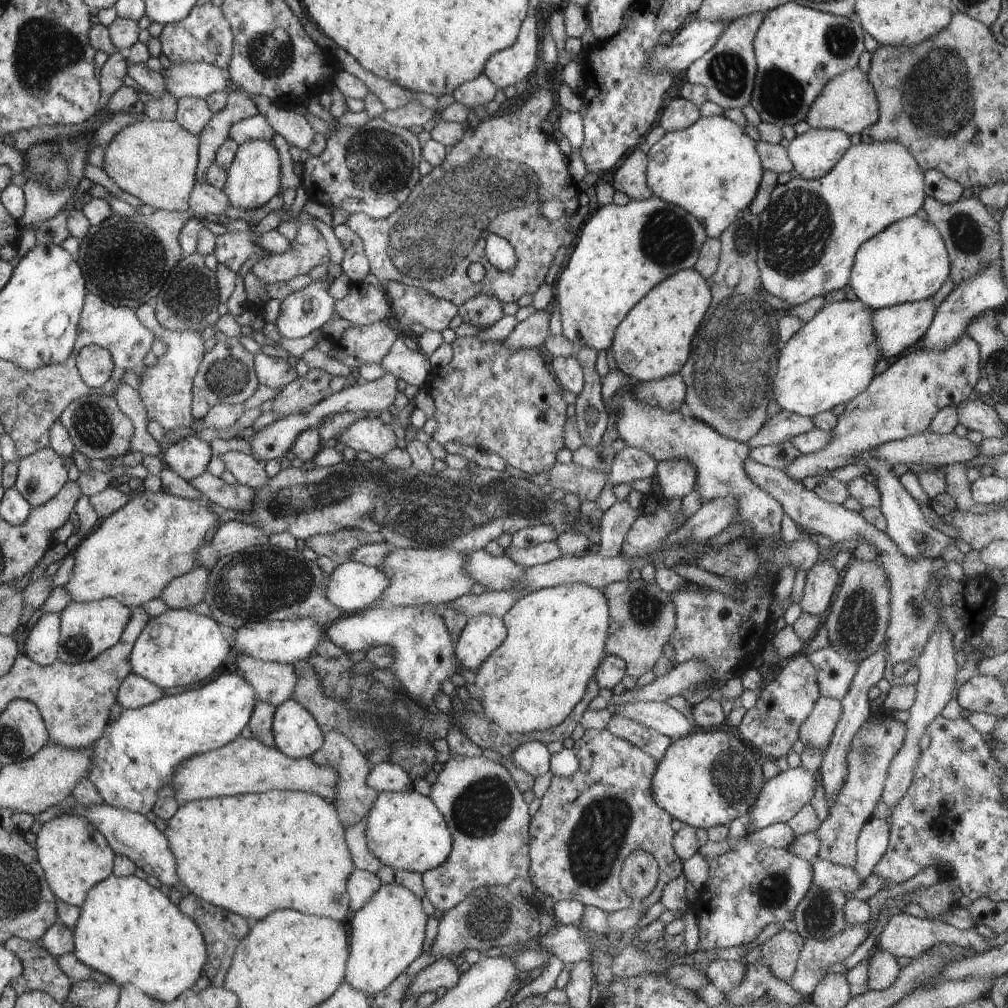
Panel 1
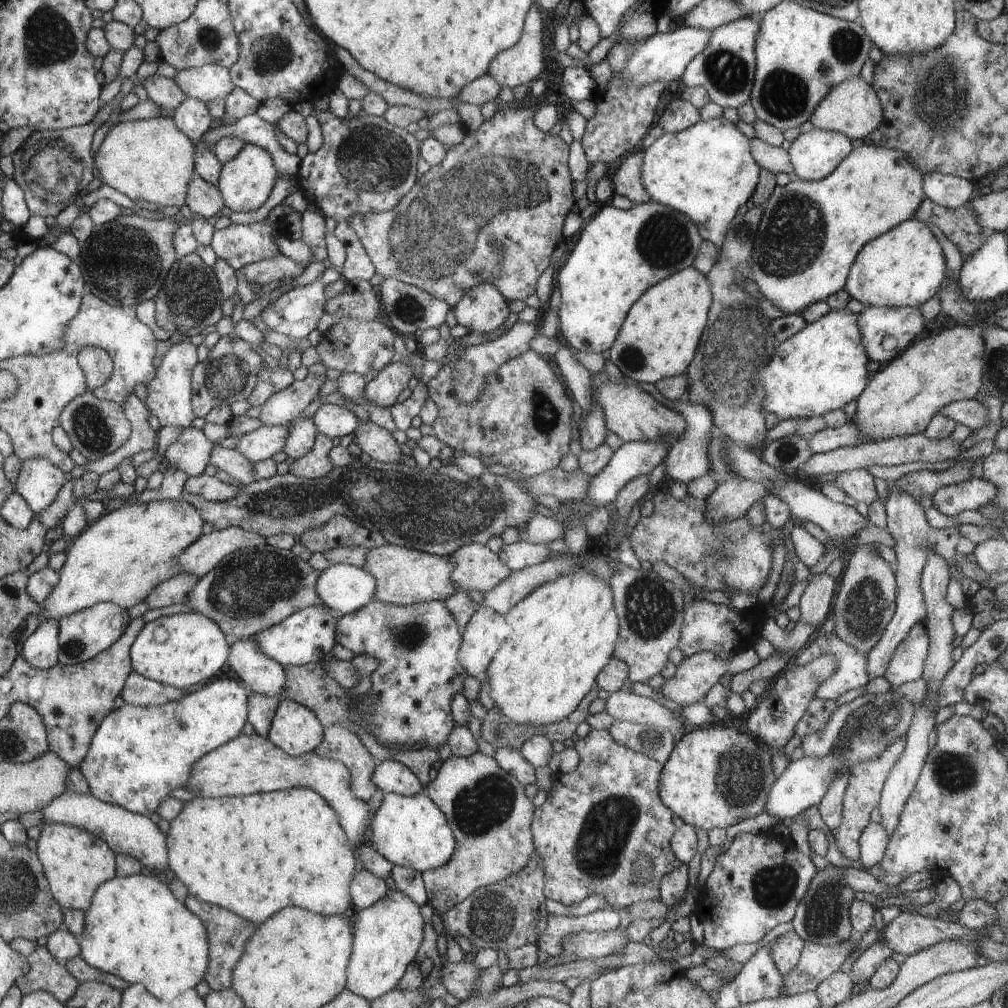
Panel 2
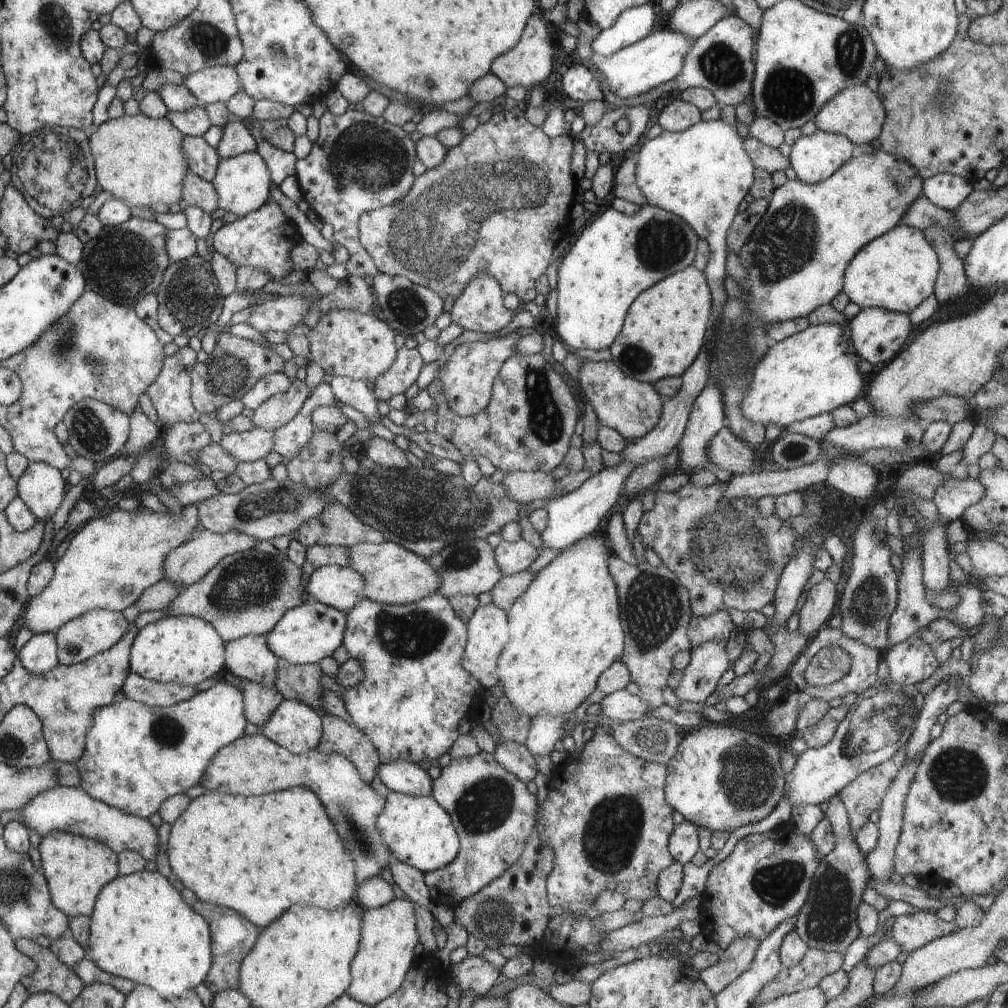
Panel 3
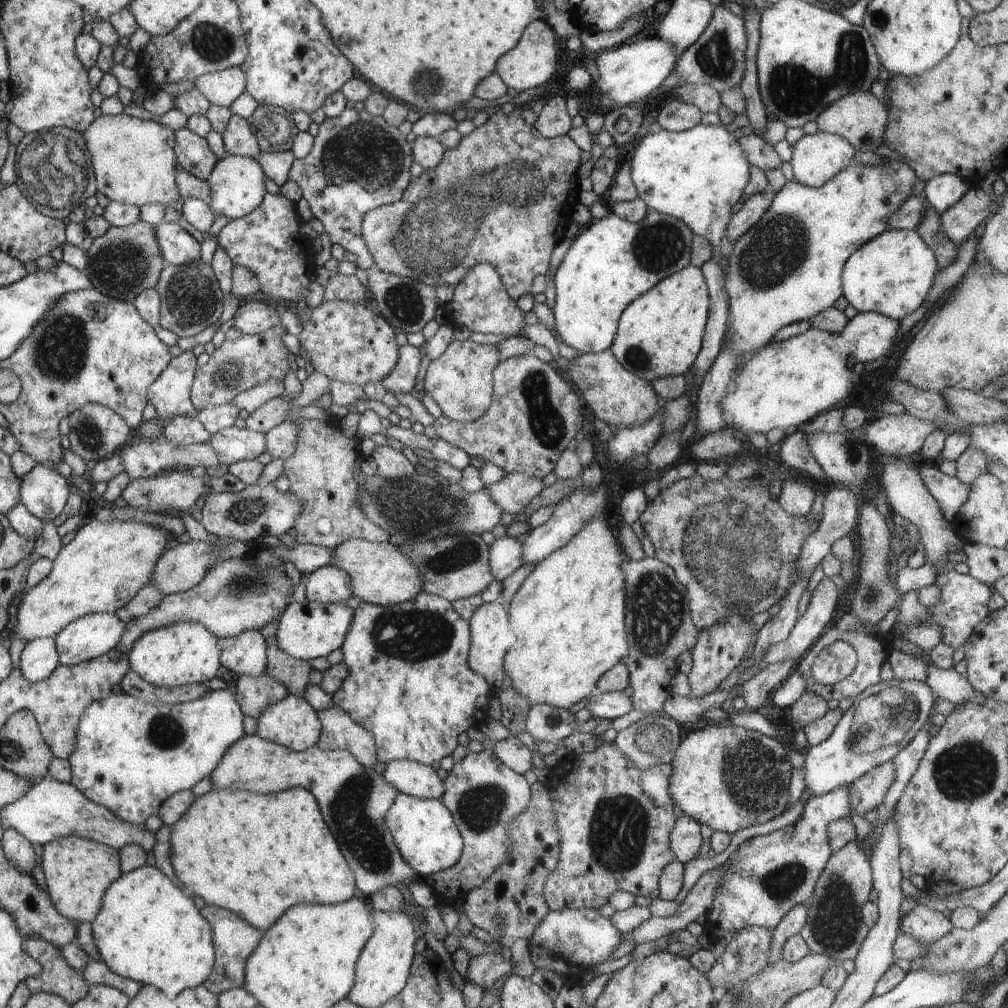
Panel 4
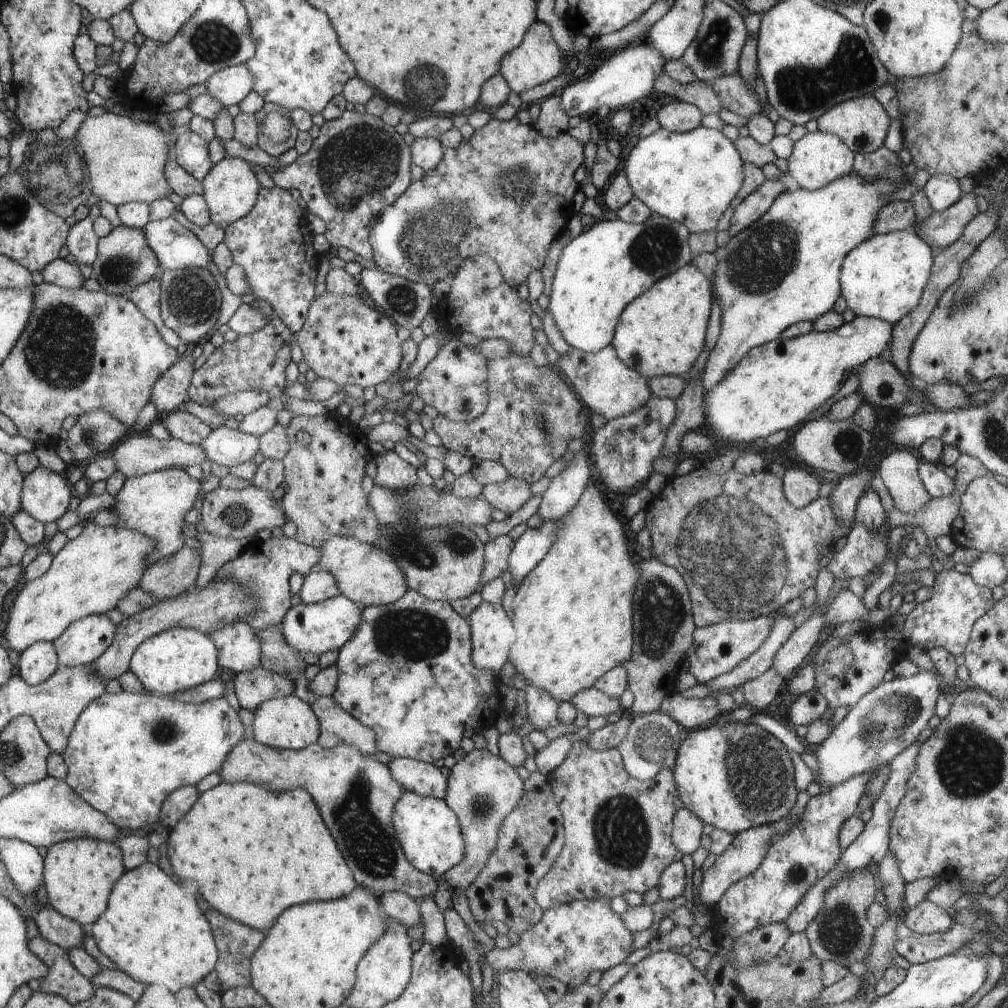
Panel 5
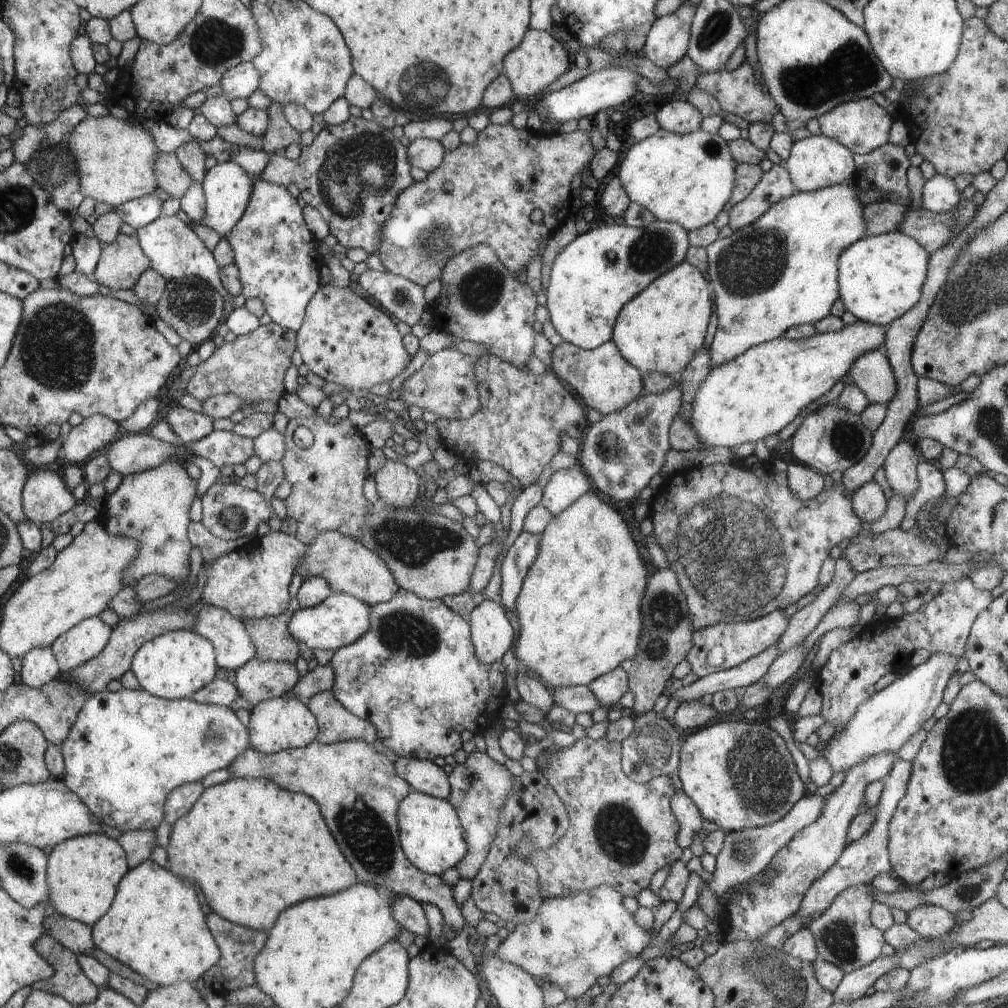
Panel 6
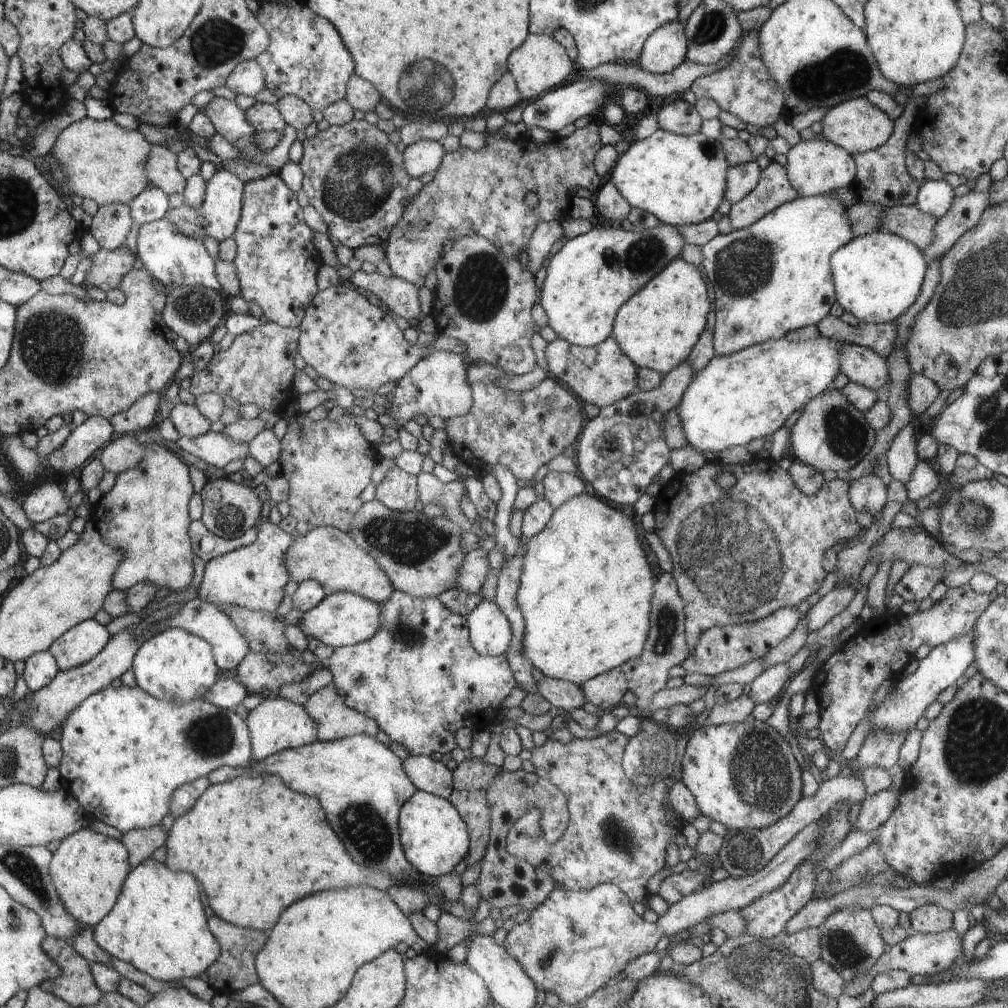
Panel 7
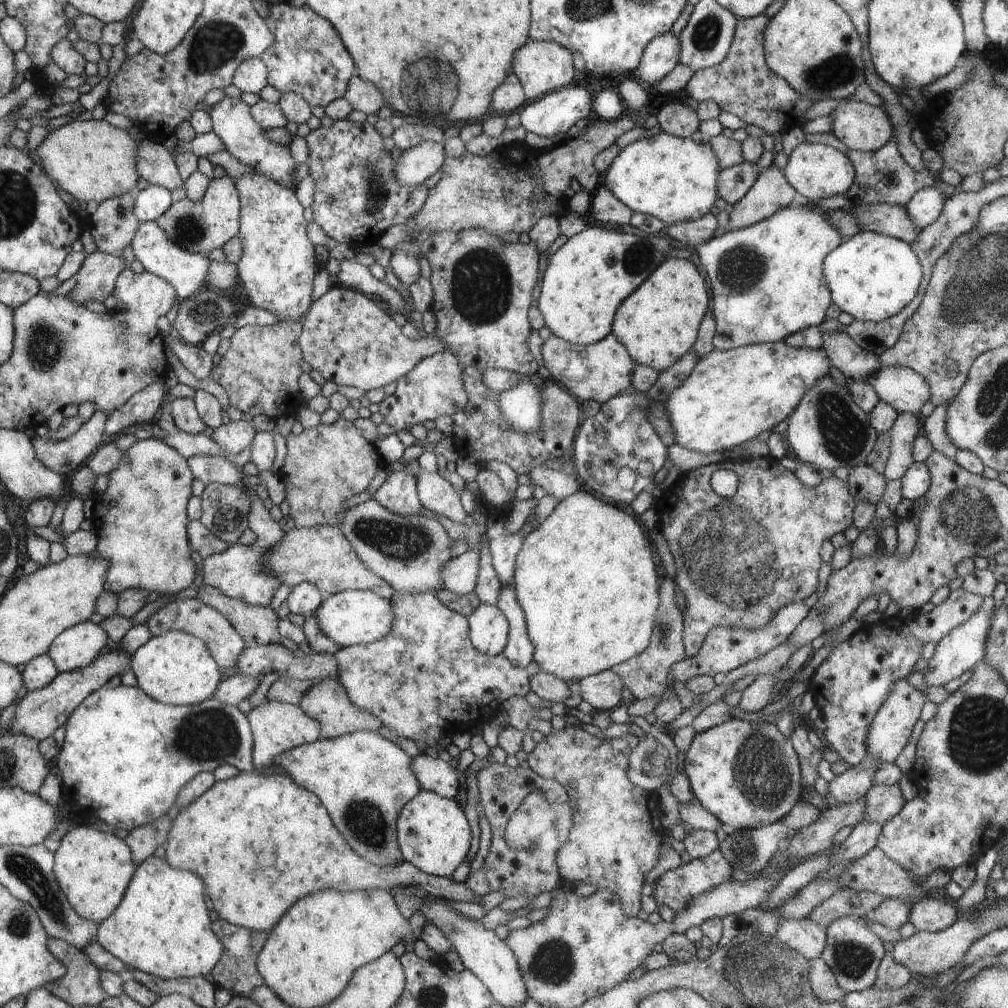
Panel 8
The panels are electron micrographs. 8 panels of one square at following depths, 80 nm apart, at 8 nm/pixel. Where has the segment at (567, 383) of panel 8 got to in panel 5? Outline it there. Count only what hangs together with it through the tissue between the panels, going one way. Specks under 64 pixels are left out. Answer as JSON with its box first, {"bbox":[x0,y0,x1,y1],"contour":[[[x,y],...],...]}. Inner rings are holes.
{"bbox":[554,346,654,421],"contour":[[[612,346],[595,353],[571,348],[567,355],[560,356],[558,363],[554,366],[564,375],[565,379],[568,379],[584,404],[591,408],[592,412],[604,416],[608,421],[630,415],[636,409],[644,407],[654,396],[648,378],[637,373],[635,369],[628,368]]]}

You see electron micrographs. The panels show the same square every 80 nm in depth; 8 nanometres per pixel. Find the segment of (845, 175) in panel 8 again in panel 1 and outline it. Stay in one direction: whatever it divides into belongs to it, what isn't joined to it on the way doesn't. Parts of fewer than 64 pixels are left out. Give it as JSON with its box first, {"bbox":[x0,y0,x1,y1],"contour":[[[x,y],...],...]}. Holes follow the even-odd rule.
{"bbox":[787,128,851,180],"contour":[[[811,128],[790,141],[787,153],[799,176],[814,180],[826,175],[851,146],[844,131]]]}

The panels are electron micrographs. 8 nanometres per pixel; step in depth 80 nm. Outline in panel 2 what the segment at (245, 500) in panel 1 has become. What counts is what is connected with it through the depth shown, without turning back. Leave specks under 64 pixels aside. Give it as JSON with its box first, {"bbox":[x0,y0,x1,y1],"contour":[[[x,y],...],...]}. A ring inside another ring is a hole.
{"bbox":[181,473,239,502],"contour":[[[203,473],[196,477],[189,477],[184,487],[181,488],[181,493],[183,495],[184,492],[188,492],[192,496],[202,496],[208,501],[222,502],[222,500],[234,498],[239,490],[232,484],[220,482],[216,476],[212,477]]]}

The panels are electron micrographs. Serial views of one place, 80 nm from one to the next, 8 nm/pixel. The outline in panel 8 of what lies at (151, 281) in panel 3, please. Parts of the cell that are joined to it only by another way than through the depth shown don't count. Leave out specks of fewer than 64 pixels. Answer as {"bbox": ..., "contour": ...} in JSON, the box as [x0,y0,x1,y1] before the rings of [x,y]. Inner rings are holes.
{"bbox":[68,253,126,305],"contour":[[[91,253],[77,272],[77,283],[68,296],[81,305],[90,298],[102,302],[115,290],[116,281],[124,270],[126,263],[121,254]]]}

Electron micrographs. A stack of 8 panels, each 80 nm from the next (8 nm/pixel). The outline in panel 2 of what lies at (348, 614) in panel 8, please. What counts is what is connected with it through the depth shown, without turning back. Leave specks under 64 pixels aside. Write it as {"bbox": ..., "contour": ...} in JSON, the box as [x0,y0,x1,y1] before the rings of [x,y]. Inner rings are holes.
{"bbox":[250,607,341,668],"contour":[[[308,607],[291,614],[282,623],[257,632],[250,640],[259,645],[259,651],[278,661],[285,668],[287,665],[305,665],[318,663],[320,659],[334,650],[338,642],[338,622],[341,618],[329,607]]]}

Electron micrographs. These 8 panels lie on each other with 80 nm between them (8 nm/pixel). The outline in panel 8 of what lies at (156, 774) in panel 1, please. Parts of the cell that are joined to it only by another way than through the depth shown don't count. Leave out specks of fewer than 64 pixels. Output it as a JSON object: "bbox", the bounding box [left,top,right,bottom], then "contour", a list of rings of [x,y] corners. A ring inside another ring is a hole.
{"bbox":[55,684,261,832],"contour":[[[121,684],[115,688],[108,688],[107,685],[104,685],[95,690],[90,696],[87,696],[83,703],[75,708],[74,713],[65,723],[64,743],[55,760],[55,766],[58,766],[60,772],[62,772],[62,786],[64,785],[64,788],[68,790],[68,794],[76,800],[76,804],[80,808],[88,810],[92,816],[104,820],[106,824],[111,824],[113,829],[120,828],[120,830],[130,832],[142,825],[150,826],[162,816],[167,815],[168,810],[175,804],[182,788],[200,773],[212,773],[215,768],[224,764],[232,764],[234,768],[250,773],[260,771],[261,769],[257,768],[254,761],[254,734],[250,730],[250,725],[246,720],[246,716],[238,710],[238,707],[222,704],[213,698],[203,700],[202,703],[195,705],[167,705],[153,697],[149,697],[138,686],[127,687]]]}

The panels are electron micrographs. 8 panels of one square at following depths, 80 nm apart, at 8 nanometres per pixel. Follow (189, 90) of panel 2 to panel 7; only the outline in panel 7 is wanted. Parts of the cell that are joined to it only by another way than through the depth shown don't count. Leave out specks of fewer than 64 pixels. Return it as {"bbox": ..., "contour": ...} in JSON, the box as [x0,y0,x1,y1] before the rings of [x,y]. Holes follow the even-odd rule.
{"bbox":[225,60,266,97],"contour":[[[255,60],[244,61],[231,72],[225,85],[236,94],[255,97],[266,88],[266,73]]]}

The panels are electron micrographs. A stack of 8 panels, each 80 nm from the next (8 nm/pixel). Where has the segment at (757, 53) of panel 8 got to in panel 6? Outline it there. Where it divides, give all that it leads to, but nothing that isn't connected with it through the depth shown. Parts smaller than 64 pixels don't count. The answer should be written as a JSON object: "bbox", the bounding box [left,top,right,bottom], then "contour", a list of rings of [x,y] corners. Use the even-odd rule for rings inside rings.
{"bbox":[695,60,779,125],"contour":[[[746,60],[731,72],[722,70],[717,73],[700,73],[695,86],[709,92],[720,103],[723,112],[740,116],[750,125],[771,122],[772,116],[779,111],[765,84],[756,84],[753,69]]]}

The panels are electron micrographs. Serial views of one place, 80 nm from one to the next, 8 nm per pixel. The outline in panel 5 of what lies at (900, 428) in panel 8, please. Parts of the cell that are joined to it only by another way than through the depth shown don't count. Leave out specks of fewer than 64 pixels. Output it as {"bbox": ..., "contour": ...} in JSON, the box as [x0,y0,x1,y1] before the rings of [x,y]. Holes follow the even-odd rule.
{"bbox":[877,448,933,515],"contour":[[[898,448],[879,463],[877,473],[889,490],[893,506],[900,512],[915,515],[933,499],[920,478],[920,463],[910,449]]]}

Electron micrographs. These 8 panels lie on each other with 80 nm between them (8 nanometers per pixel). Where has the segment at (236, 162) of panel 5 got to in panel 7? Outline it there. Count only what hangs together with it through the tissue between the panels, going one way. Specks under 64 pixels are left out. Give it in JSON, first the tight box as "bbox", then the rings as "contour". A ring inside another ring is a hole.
{"bbox":[164,166,245,241],"contour":[[[218,166],[216,172],[205,180],[206,190],[203,205],[192,208],[186,204],[168,210],[164,217],[171,220],[185,235],[202,238],[204,235],[223,241],[235,234],[239,220],[242,218],[245,181],[237,177],[229,168]]]}

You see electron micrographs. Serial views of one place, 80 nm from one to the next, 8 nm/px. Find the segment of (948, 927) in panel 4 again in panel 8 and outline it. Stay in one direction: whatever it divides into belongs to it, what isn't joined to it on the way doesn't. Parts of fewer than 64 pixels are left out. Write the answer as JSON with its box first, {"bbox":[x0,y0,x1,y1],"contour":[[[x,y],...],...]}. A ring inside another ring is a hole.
{"bbox":[909,897,959,933],"contour":[[[924,897],[910,908],[909,919],[917,931],[935,933],[952,926],[959,916],[956,908],[943,900]]]}

